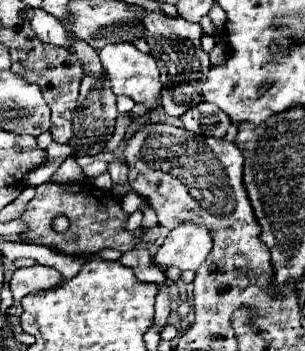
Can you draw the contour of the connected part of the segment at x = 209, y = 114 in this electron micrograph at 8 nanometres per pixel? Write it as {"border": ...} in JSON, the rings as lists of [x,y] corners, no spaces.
{"border":[[[200,102],[192,106],[180,120],[186,130],[212,138],[224,138],[228,126],[232,124],[230,118],[216,104],[210,102]]]}

